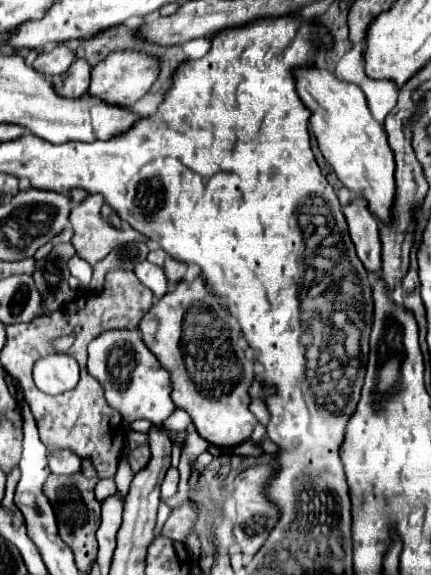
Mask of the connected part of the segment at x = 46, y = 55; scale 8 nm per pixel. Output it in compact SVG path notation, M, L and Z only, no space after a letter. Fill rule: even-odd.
M62 43L62 45L54 45L48 51L42 51L34 61L34 69L38 73L54 77L54 75L62 75L72 61L74 61L74 53Z

